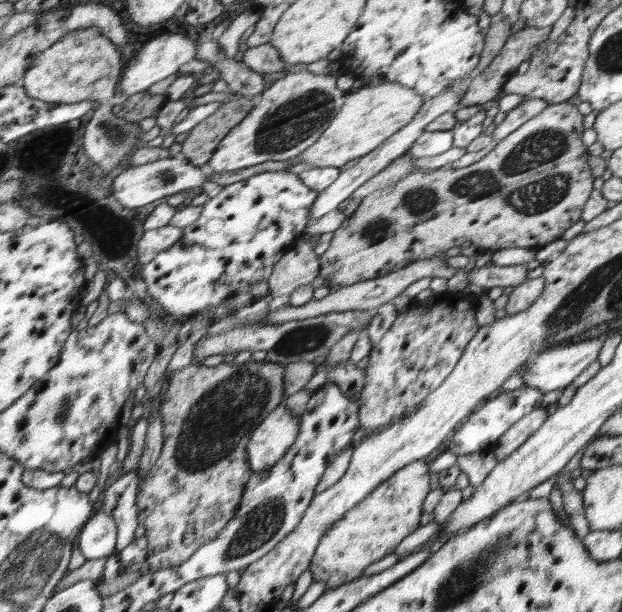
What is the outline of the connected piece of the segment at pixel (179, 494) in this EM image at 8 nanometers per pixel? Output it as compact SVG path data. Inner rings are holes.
M248 360L243 364L222 363L207 367L191 363L168 377L168 389L160 406L163 424L163 445L154 466L140 478L137 488L139 524L144 526L148 545L145 560L149 570L156 572L187 561L202 546L210 542L235 516L249 478L254 473L247 461L247 444L252 431L272 410L283 404L283 374L285 365L264 360Z

